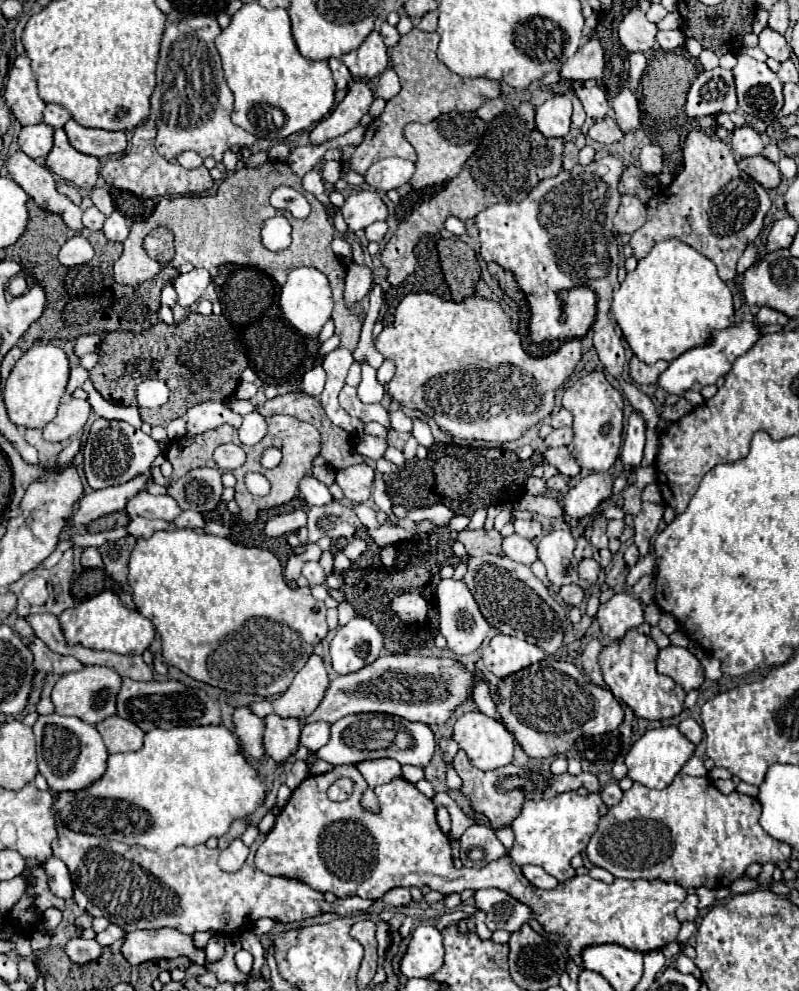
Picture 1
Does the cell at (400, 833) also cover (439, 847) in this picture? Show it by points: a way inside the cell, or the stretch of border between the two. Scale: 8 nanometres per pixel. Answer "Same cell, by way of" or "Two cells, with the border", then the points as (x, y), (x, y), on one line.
Same cell, by way of (426, 837)

